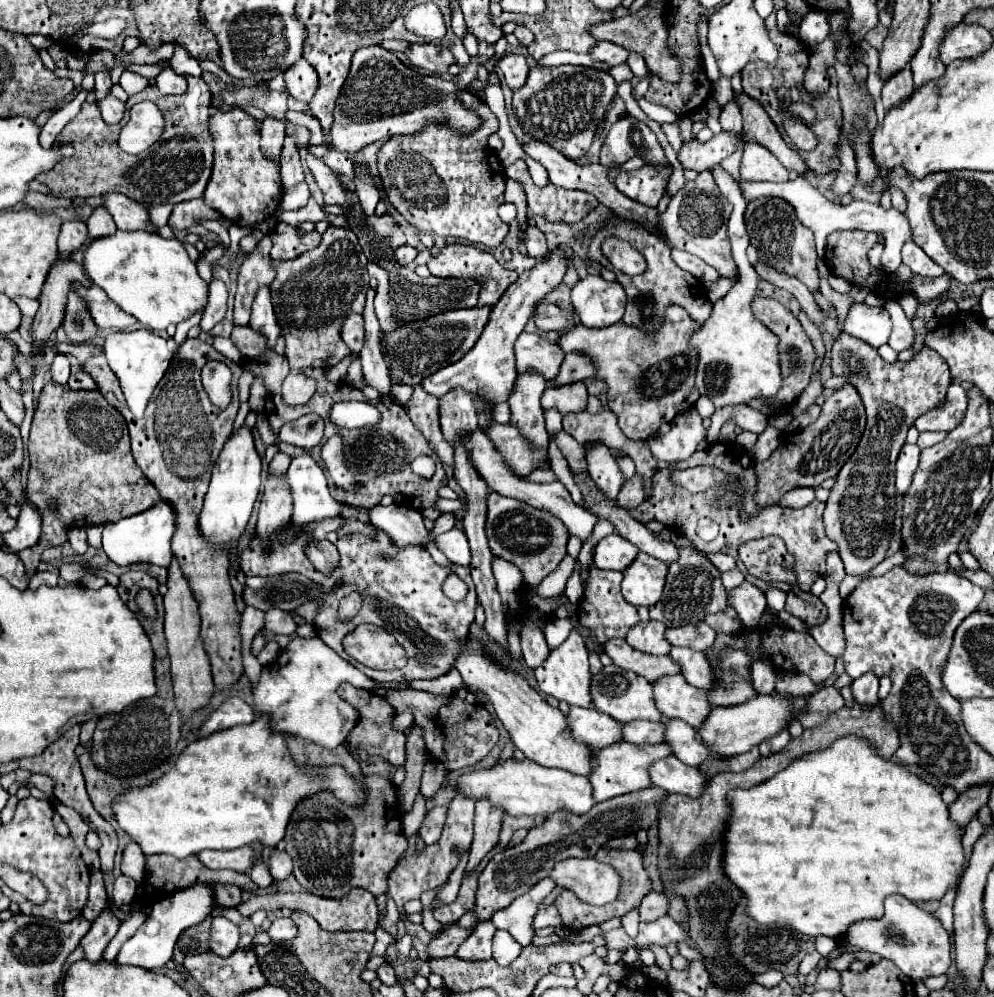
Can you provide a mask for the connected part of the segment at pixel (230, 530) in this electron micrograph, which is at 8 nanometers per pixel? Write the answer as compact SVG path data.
M242 426L238 432L230 434L212 468L210 488L206 492L204 508L200 512L200 530L210 542L224 544L226 550L230 550L230 542L242 536L258 496L256 492L260 490L260 472L262 472L262 460L256 452L252 430Z

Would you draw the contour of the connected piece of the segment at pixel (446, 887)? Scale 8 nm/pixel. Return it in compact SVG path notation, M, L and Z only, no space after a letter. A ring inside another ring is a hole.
M468 849L462 855L462 857L460 857L459 863L449 876L448 882L445 883L437 893L437 897L440 900L443 900L445 905L451 904L457 898L463 879L463 874L465 875L465 868L468 862L469 852L470 850Z

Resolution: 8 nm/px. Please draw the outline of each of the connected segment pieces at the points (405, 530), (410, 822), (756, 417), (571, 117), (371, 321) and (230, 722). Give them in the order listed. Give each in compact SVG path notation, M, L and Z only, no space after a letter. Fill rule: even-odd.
M376 504L368 508L368 518L376 528L388 532L396 546L428 546L430 542L430 532L424 528L422 514L414 508L406 508L400 504Z
M418 796L416 804L413 804L412 810L404 814L401 818L403 834L410 838L417 833L428 810L426 810L426 798Z
M726 406L726 408L718 408L714 412L714 416L712 416L712 426L710 426L708 434L706 434L708 442L718 442L720 440L720 426L728 418L734 418L736 424L742 430L748 430L748 432L754 432L754 434L762 434L764 428L768 426L768 418L762 412L752 410L750 406Z
M534 66L530 68L528 82L514 92L514 114L520 126L524 122L524 130L528 134L550 144L564 156L578 160L588 152L614 94L616 84L608 72L598 72L596 76L588 78L588 72L584 74L582 68L578 70L574 66Z
M366 304L366 308L362 310L362 318L364 318L364 346L360 350L360 362L362 362L362 370L364 370L364 378L366 382L376 388L382 396L390 394L390 374L388 374L388 366L384 362L382 350L380 350L380 326L378 326L378 318L374 314L374 306Z
M228 698L212 716L210 720L202 726L200 736L210 736L214 732L232 728L236 724L252 724L256 718L254 710L240 698Z

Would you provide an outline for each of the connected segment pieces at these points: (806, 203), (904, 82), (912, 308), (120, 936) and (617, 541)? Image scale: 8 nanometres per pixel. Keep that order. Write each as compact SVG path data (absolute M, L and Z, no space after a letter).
M798 176L796 180L790 180L790 182L784 182L784 184L740 180L738 186L740 186L742 196L746 198L746 202L756 200L760 196L776 196L776 198L786 200L796 210L798 220L806 228L810 228L814 232L814 236L816 236L816 250L818 250L820 258L824 258L824 248L826 248L828 234L832 234L836 230L854 230L854 228L858 228L858 230L870 230L870 232L882 232L884 234L886 244L884 244L881 259L881 268L884 272L896 272L898 266L902 264L900 250L902 250L902 244L912 238L912 232L910 232L910 224L908 224L906 216L902 212L894 210L894 208L884 210L882 206L870 204L870 202L864 202L864 200L854 200L854 202L850 202L846 206L844 204L834 204L834 202L826 200L814 186L810 186L804 176Z
M904 68L898 74L894 74L890 80L884 82L884 88L882 88L884 110L888 112L890 108L896 108L898 104L904 104L912 96L912 92L914 92L912 72L910 72L910 68Z
M902 294L900 300L902 300L900 304L902 304L906 316L908 316L908 318L914 318L914 314L916 314L916 306L918 306L918 300L916 300L912 294Z
M132 912L122 924L120 924L120 930L118 930L118 934L110 940L110 944L108 944L108 948L104 950L104 960L106 962L112 962L114 958L116 958L116 954L118 954L118 950L120 950L120 946L128 940L128 938L132 938L134 936L134 932L142 926L142 922L146 920L146 916L144 916L144 912Z
M610 534L598 542L594 552L594 568L602 570L624 570L638 556L638 548L622 538L620 534Z

